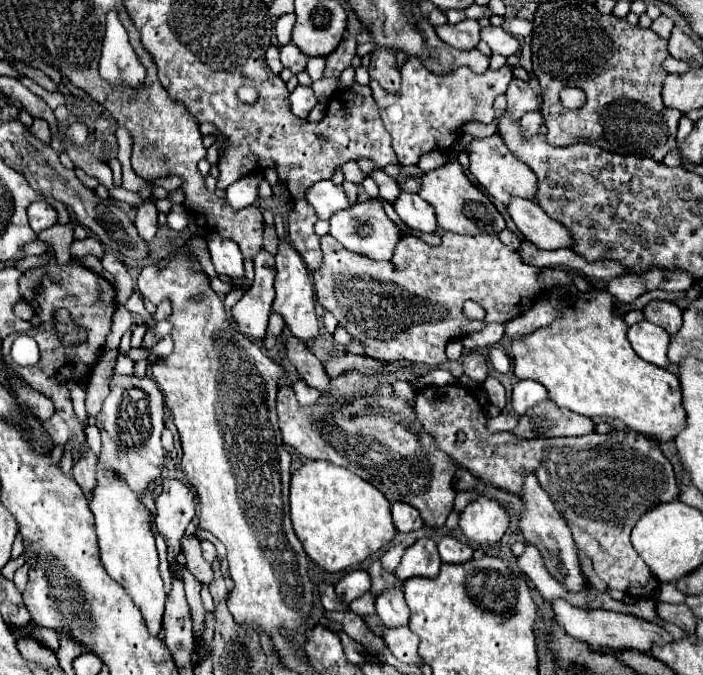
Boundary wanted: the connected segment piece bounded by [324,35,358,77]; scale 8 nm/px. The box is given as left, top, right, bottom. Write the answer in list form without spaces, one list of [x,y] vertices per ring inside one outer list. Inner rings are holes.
[[[352,35],[344,37],[344,41],[338,45],[338,49],[334,53],[330,53],[326,57],[326,71],[324,75],[326,77],[340,77],[340,73],[350,67],[350,61],[352,57],[356,55],[356,39]]]

